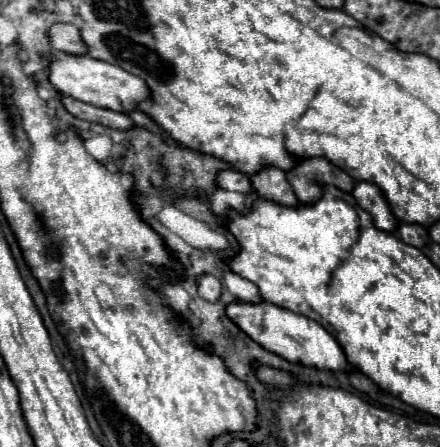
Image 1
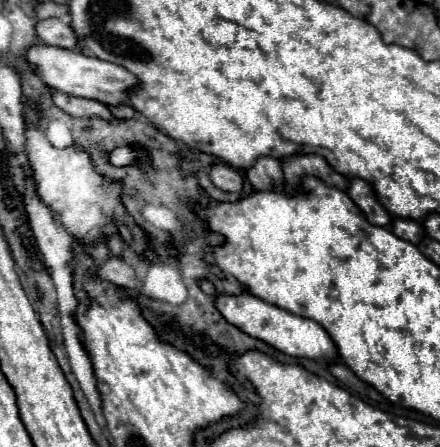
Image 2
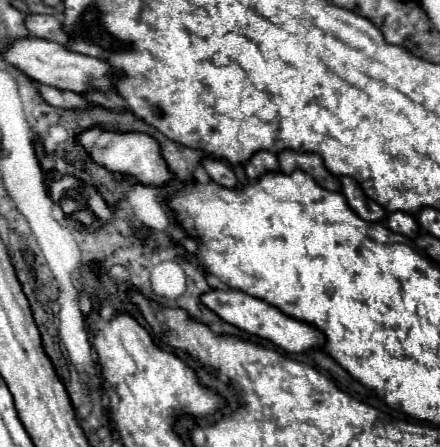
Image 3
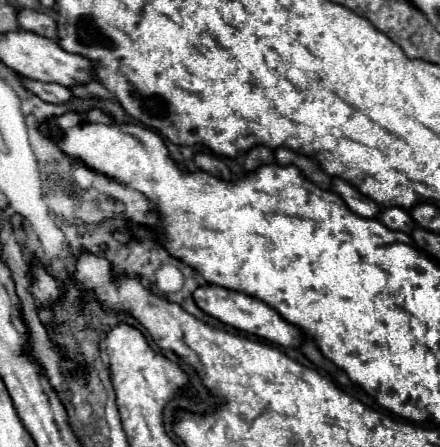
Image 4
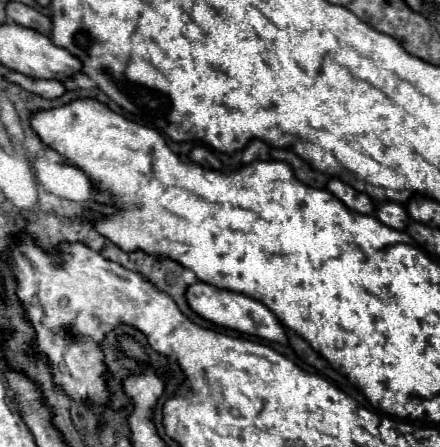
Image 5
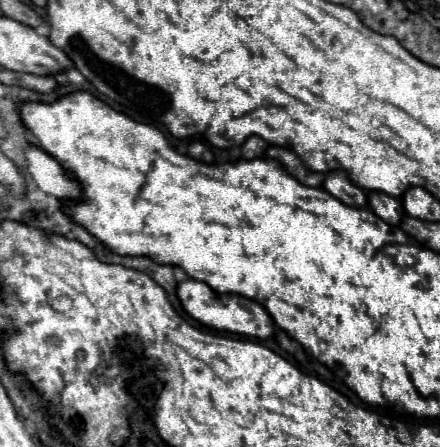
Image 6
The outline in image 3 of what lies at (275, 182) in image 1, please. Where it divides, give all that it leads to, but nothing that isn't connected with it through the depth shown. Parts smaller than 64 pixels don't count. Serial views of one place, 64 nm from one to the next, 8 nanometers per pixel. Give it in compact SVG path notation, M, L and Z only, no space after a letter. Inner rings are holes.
M256 152L252 156L252 160L246 164L246 176L250 180L258 180L260 176L268 174L268 172L278 172L278 156L272 152Z

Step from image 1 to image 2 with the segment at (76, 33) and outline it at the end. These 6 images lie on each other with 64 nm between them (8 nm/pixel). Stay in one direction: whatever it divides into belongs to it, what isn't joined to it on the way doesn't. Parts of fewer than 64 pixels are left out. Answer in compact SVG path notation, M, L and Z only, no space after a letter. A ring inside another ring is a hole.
M60 18L44 20L36 26L36 32L44 44L66 48L66 50L78 48L78 36L74 34L72 26L66 20L60 20Z

